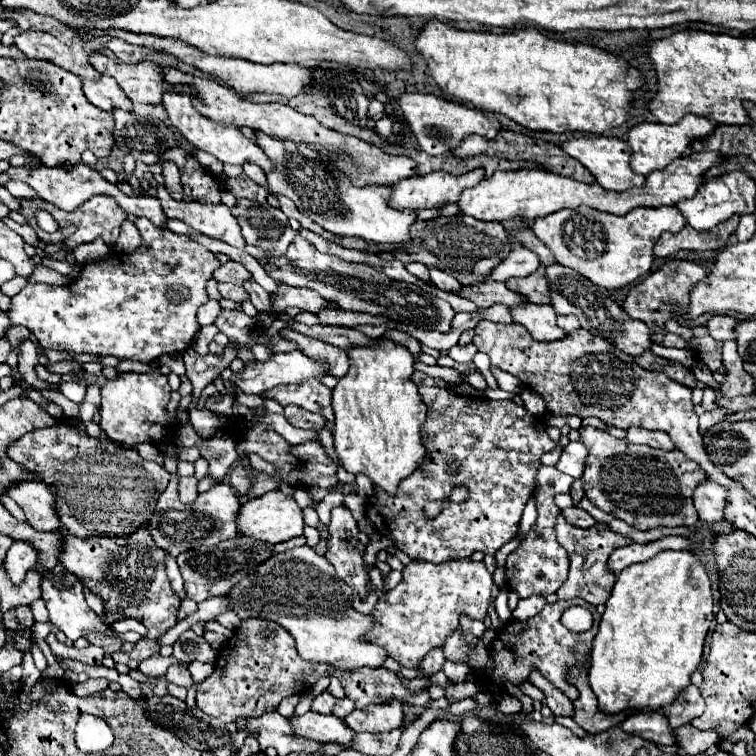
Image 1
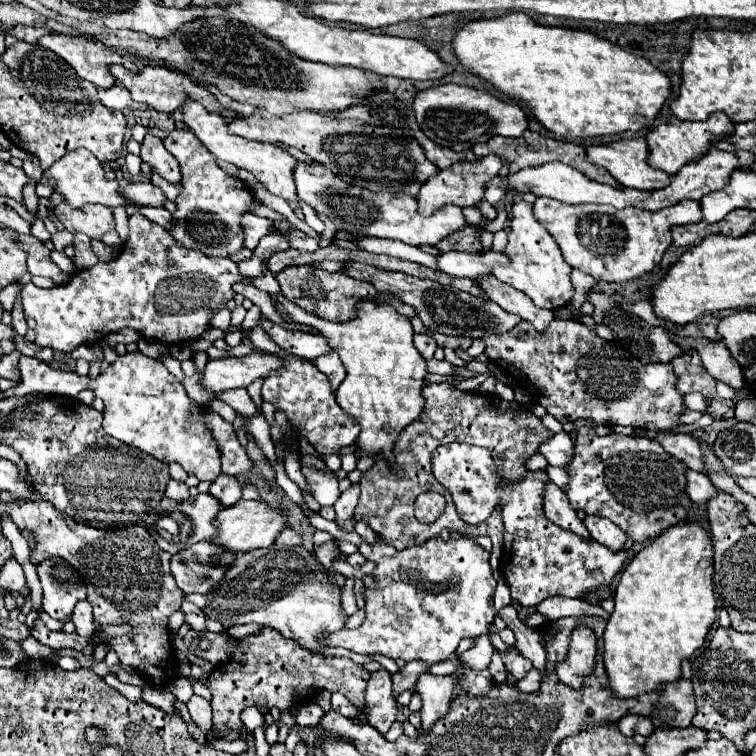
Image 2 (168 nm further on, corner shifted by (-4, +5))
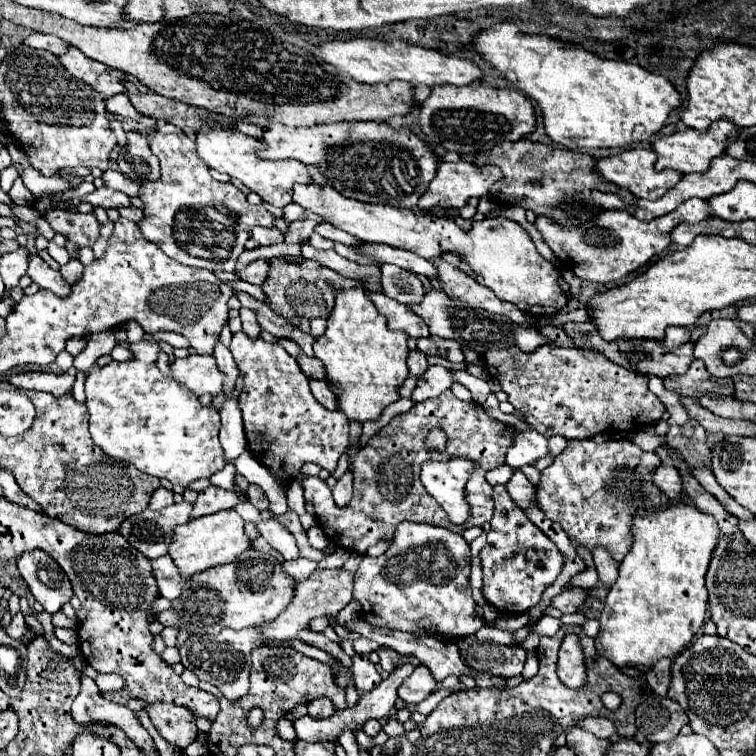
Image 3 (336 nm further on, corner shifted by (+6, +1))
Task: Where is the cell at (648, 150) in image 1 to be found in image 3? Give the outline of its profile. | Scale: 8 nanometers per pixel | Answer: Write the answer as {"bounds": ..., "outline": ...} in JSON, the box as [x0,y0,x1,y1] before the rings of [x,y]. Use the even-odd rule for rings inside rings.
{"bounds":[652,119,740,173],"outline":[[[720,119],[720,121],[714,121],[710,125],[710,129],[704,133],[694,131],[694,129],[686,129],[686,131],[678,131],[674,135],[668,135],[668,137],[660,137],[652,145],[652,149],[658,155],[656,169],[662,171],[662,169],[672,167],[680,173],[706,173],[706,169],[710,169],[710,161],[714,157],[720,157],[726,151],[726,145],[730,145],[730,141],[736,141],[738,133],[740,133],[740,129],[734,123]]]}

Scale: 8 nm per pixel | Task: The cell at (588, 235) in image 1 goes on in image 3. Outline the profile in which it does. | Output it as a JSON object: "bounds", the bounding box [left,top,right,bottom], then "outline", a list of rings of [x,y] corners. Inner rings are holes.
{"bounds":[536,197,710,283],"outline":[[[694,197],[684,201],[678,209],[668,215],[662,215],[654,221],[638,221],[626,211],[606,211],[598,219],[600,223],[594,227],[572,227],[562,229],[554,225],[548,217],[536,219],[536,229],[542,233],[544,241],[550,245],[554,255],[568,265],[580,279],[596,281],[596,283],[610,283],[618,281],[624,275],[636,271],[644,263],[648,263],[654,255],[660,255],[672,243],[672,229],[680,223],[700,223],[702,219],[710,217],[710,209],[706,209],[706,201]]]}

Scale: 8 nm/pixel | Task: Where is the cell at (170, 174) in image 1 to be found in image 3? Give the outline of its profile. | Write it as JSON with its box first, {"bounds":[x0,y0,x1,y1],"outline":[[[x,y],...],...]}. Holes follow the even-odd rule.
{"bounds":[120,133,160,183],"outline":[[[128,133],[128,143],[120,149],[120,171],[138,183],[158,181],[160,165],[148,147],[148,141],[140,133]]]}

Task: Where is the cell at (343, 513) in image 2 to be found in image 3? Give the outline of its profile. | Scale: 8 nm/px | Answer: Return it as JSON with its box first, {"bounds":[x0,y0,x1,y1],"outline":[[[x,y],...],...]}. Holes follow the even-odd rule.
{"bounds":[332,471,352,505],"outline":[[[346,471],[338,479],[338,483],[332,489],[332,495],[334,495],[336,505],[346,505],[350,501],[350,497],[352,497],[352,473],[350,471]]]}

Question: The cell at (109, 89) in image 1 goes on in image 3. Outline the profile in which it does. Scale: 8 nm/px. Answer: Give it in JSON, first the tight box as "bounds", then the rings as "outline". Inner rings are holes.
{"bounds":[106,95,156,129],"outline":[[[116,95],[116,97],[108,99],[108,101],[106,101],[106,109],[108,109],[110,113],[114,113],[114,115],[122,115],[122,117],[128,117],[128,119],[134,119],[134,121],[144,121],[144,125],[148,125],[150,129],[156,127],[156,121],[154,121],[154,119],[148,119],[148,117],[144,117],[144,115],[140,115],[140,113],[132,107],[132,103],[128,101],[126,95]]]}

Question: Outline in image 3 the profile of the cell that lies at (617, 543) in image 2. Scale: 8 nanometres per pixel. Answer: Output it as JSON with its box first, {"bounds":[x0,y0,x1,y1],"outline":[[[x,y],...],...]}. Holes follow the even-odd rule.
{"bounds":[594,547,618,589],"outline":[[[604,547],[594,549],[594,563],[596,563],[596,571],[600,581],[610,589],[614,585],[614,581],[618,579],[618,563],[610,557],[610,553]]]}

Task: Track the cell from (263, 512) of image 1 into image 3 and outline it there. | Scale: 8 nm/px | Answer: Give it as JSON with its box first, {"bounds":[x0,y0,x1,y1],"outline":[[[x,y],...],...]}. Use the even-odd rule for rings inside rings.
{"bounds":[168,509,252,577],"outline":[[[228,509],[228,511],[218,511],[212,515],[192,519],[184,525],[178,525],[178,529],[172,535],[168,555],[172,557],[174,565],[182,573],[182,577],[190,577],[194,573],[210,569],[210,567],[218,567],[218,565],[226,565],[226,563],[234,561],[242,551],[246,551],[250,547],[252,545],[244,535],[244,519],[234,509]]]}

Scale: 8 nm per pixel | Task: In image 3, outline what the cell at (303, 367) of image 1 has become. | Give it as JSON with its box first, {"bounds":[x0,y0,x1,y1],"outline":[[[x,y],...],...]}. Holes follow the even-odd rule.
{"bounds":[170,355,224,395],"outline":[[[188,355],[170,363],[172,379],[188,387],[196,395],[218,395],[222,393],[224,375],[218,371],[214,357],[210,355]]]}

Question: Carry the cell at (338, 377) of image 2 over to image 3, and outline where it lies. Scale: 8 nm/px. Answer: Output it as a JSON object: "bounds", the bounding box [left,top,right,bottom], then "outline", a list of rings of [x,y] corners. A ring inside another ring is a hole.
{"bounds":[310,379,338,411],"outline":[[[312,379],[310,381],[310,389],[312,389],[312,395],[316,397],[316,401],[326,407],[328,411],[338,411],[338,401],[334,401],[334,393],[332,389],[326,385],[326,381],[316,381]]]}

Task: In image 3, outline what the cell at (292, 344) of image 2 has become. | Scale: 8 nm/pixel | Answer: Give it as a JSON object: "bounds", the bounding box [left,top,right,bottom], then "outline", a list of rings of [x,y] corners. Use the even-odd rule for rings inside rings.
{"bounds":[278,339,326,379],"outline":[[[280,339],[278,341],[280,347],[284,347],[294,359],[296,363],[300,365],[302,373],[308,377],[308,379],[326,379],[326,369],[322,369],[322,361],[318,361],[318,357],[308,357],[302,353],[302,349],[298,349],[298,345],[294,345],[294,341],[288,341],[288,339]]]}

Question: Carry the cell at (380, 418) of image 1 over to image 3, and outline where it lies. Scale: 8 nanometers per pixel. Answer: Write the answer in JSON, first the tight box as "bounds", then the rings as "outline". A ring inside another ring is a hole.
{"bounds":[314,287,408,423],"outline":[[[352,287],[336,293],[336,303],[326,323],[326,333],[316,339],[314,353],[324,363],[330,389],[338,395],[340,411],[360,423],[378,419],[382,409],[398,401],[398,385],[408,377],[406,333],[390,331],[368,299],[364,287]]]}

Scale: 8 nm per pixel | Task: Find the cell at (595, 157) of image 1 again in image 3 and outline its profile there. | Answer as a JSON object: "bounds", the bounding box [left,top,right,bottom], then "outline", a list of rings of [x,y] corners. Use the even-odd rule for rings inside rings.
{"bounds":[598,149,684,201],"outline":[[[628,149],[628,151],[624,151],[624,153],[620,153],[620,155],[616,155],[616,157],[608,157],[608,159],[600,159],[598,161],[598,173],[606,179],[606,181],[610,181],[610,183],[614,183],[614,185],[620,185],[620,187],[624,187],[624,189],[628,189],[628,191],[632,191],[636,197],[640,197],[640,199],[652,199],[652,201],[656,201],[656,199],[660,199],[668,189],[672,189],[684,175],[680,175],[678,171],[674,171],[674,169],[664,169],[664,171],[656,171],[654,169],[654,165],[656,165],[656,153],[654,151],[650,151],[650,149]]]}

